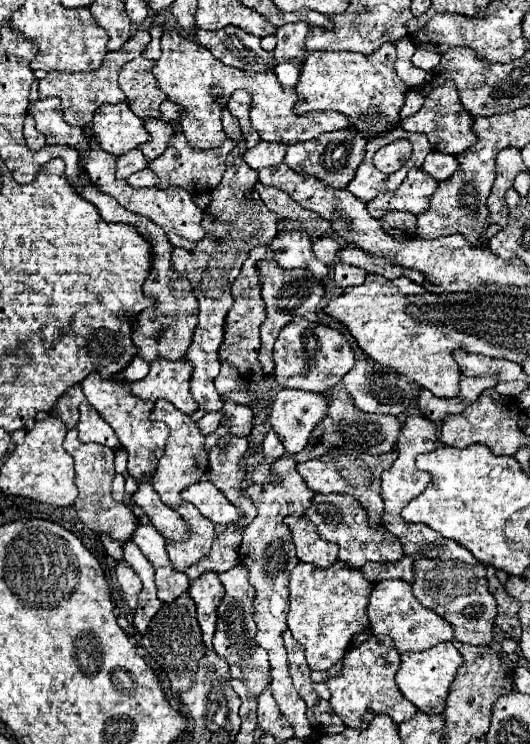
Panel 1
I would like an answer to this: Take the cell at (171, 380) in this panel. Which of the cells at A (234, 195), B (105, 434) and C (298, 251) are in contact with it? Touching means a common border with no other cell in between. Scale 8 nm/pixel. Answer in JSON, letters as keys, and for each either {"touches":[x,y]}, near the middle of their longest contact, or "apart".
{"A":{"touches":[190,382]},"B":"apart","C":"apart"}

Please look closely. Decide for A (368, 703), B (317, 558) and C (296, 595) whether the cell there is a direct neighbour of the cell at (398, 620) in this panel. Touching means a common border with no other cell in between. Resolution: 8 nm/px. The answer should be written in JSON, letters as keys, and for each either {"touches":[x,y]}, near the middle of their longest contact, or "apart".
{"A":{"touches":[391,639]},"B":"apart","C":{"touches":[367,606]}}

